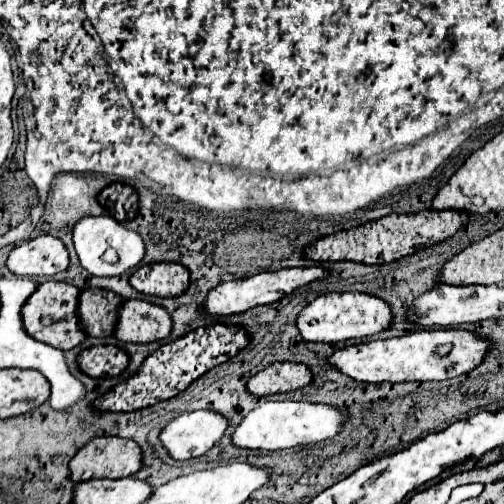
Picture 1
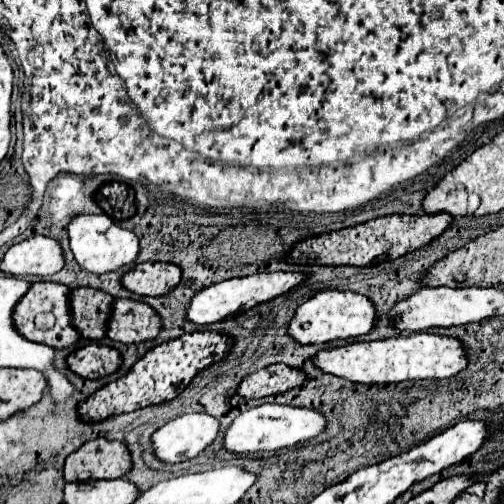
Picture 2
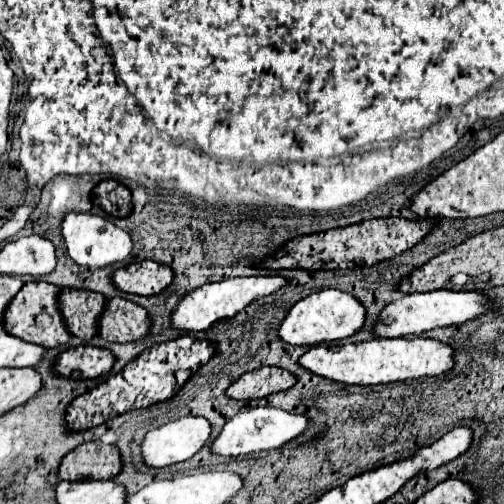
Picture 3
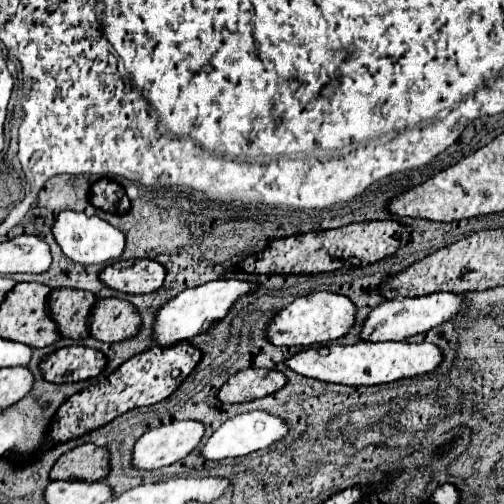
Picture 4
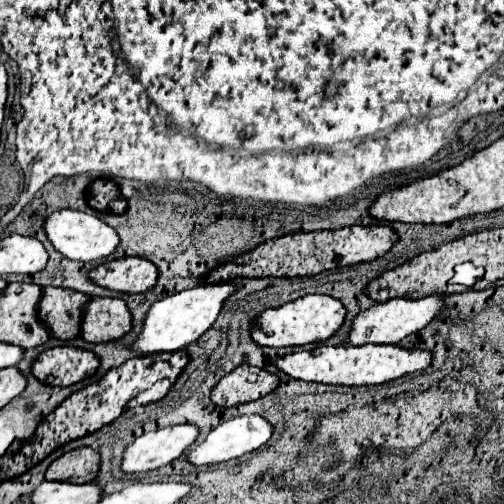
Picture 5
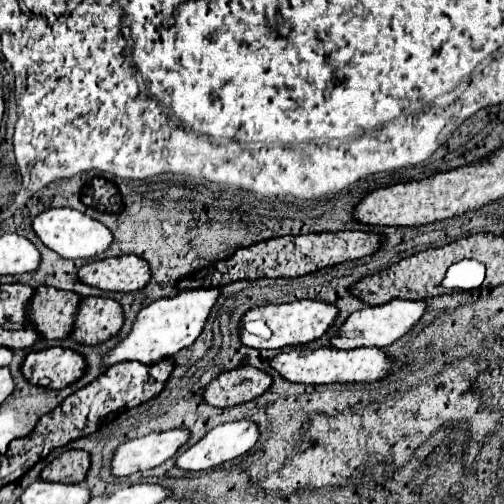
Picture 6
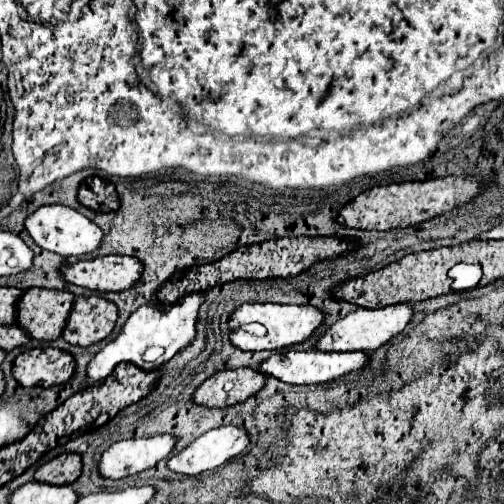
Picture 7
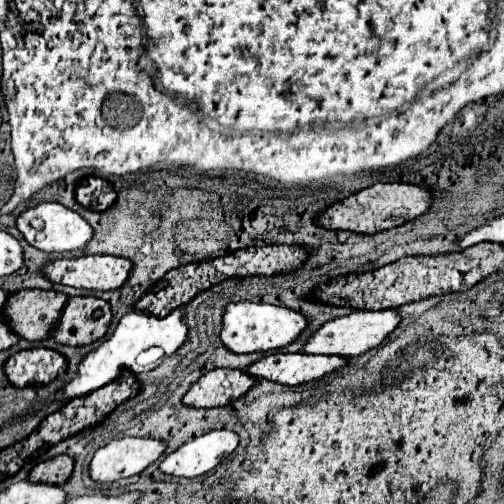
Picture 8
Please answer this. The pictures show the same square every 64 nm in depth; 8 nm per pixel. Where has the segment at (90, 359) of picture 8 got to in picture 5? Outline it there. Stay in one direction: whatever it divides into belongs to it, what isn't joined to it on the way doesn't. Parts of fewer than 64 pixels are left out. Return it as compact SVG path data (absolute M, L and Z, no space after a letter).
M220 282L220 284L200 284L188 290L182 290L178 294L172 294L168 298L162 298L150 306L146 312L142 330L138 338L132 342L132 350L138 356L152 356L160 352L176 352L186 348L188 344L196 342L216 320L220 314L222 302L234 292L232 282Z

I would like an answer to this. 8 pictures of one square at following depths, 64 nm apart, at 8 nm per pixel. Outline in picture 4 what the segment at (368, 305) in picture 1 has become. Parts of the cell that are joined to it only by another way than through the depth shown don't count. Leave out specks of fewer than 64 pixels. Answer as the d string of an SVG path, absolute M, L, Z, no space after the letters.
M312 292L296 298L292 304L278 310L274 318L268 322L266 338L274 346L326 344L330 340L344 336L350 330L350 326L354 324L354 312L356 308L352 308L352 300L348 300L346 296L334 292Z

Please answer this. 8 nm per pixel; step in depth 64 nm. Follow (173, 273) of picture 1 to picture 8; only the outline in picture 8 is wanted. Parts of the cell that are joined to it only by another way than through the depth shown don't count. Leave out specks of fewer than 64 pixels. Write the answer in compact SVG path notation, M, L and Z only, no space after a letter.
M80 256L50 260L42 274L54 284L66 284L84 290L122 288L132 270L132 262L116 256Z

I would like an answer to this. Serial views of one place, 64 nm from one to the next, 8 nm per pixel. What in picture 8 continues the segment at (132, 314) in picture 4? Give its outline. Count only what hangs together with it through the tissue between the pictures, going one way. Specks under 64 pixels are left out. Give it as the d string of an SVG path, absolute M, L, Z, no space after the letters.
M94 296L68 298L58 324L50 332L54 342L66 346L86 346L102 338L110 326L110 304Z

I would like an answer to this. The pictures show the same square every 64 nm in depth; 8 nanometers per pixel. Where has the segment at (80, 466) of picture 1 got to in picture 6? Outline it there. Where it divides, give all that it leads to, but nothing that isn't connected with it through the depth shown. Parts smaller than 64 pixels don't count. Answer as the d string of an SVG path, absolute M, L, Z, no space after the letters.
M66 450L62 456L54 458L42 472L40 478L46 482L60 484L80 484L90 468L90 456L84 450Z

